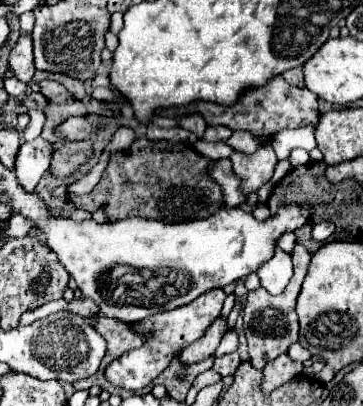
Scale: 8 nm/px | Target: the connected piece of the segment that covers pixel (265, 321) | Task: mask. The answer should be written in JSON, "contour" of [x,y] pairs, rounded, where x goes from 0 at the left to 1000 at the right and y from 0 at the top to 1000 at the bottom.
{"contour":[[[821,599],[810,613],[810,677],[793,707],[782,712],[782,722],[755,732],[755,727],[738,727],[738,717],[727,717],[722,707],[683,722],[667,771],[672,771],[672,825],[683,835],[683,874],[689,874],[694,904],[727,909],[738,889],[788,869],[793,855],[821,840],[821,776],[810,756],[815,756],[815,732],[826,722],[826,702],[837,692],[848,648],[854,648],[854,623],[843,618],[837,603]]]}

